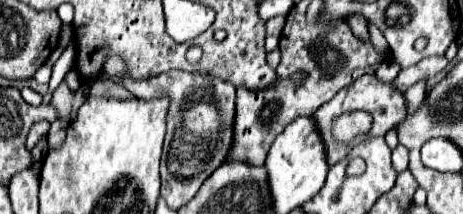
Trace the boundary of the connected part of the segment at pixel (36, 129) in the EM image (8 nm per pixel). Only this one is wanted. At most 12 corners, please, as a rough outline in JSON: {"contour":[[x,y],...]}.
{"contour":[[35,123],[27,136],[31,150],[37,141],[49,133],[49,123]]}

